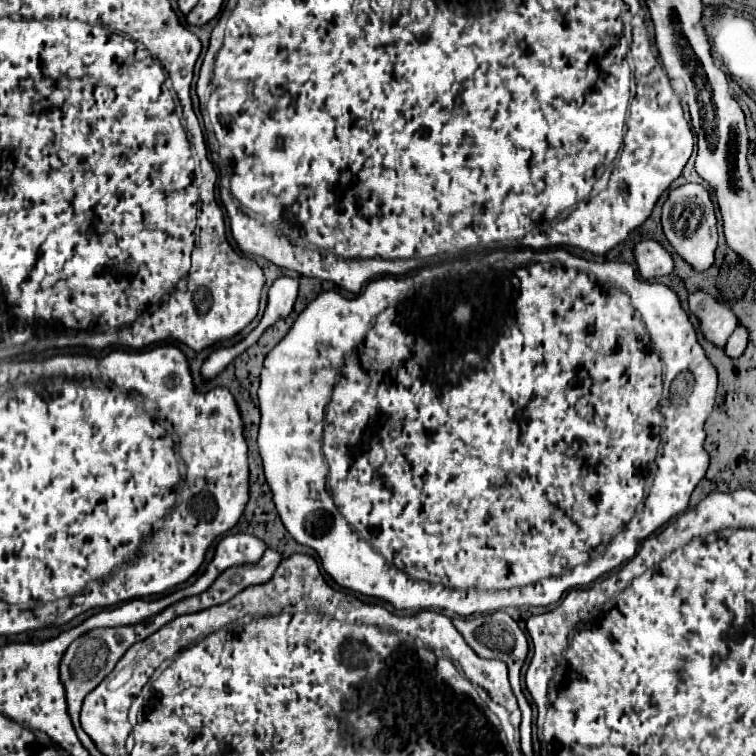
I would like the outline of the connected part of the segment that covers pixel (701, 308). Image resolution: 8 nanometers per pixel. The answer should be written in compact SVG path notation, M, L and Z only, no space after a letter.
M705 292L691 294L689 312L697 318L703 338L717 348L723 348L731 332L737 328L735 314L725 304L719 304L711 294Z

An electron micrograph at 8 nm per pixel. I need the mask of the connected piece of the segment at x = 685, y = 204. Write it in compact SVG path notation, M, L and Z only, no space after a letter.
M685 184L671 190L665 206L663 206L663 232L673 246L673 250L697 272L709 270L715 262L715 246L717 246L717 220L715 208L711 202L711 194L707 188L699 184Z

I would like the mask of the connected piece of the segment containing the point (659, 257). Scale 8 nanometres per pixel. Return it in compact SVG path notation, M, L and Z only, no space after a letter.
M643 240L643 242L635 244L633 256L635 256L637 270L639 270L641 278L645 278L645 280L653 280L653 278L673 272L673 258L655 240Z

